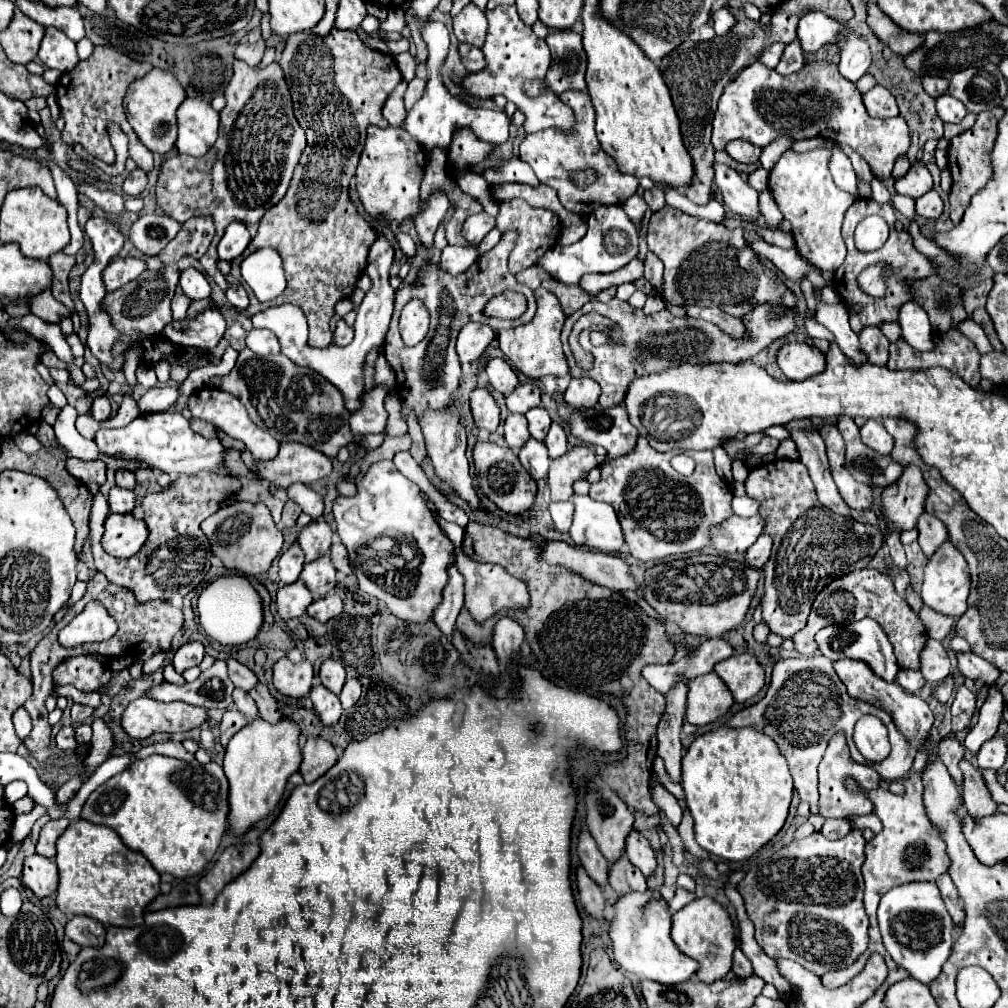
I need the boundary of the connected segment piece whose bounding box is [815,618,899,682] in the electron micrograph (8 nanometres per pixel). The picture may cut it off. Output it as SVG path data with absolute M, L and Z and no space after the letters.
M865 618L865 620L859 620L859 622L847 624L847 626L839 626L839 624L825 626L815 634L815 640L817 640L821 654L827 656L833 662L841 660L841 658L863 660L871 666L871 670L879 678L883 678L887 682L893 682L897 672L899 672L899 666L897 666L897 660L895 660L895 654L893 654L893 646L891 646L887 634L883 632L883 628L873 618Z

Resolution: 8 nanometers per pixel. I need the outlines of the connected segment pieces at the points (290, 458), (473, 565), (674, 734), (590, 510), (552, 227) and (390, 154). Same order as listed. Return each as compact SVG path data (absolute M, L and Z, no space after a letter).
M295 444L293 448L281 446L279 454L273 460L255 464L255 476L261 482L273 484L281 490L287 490L297 482L313 484L325 478L329 472L331 460L305 444Z
M455 548L455 556L457 556L457 568L465 576L465 608L477 622L487 620L489 616L493 616L503 608L525 608L529 604L527 586L521 580L507 574L503 566L479 564L471 560L461 548Z
M681 682L675 686L667 696L667 710L663 720L657 726L657 756L663 758L667 776L673 782L681 780L681 726L685 722L685 700L687 700L687 686Z
M573 496L575 514L569 528L571 540L599 552L617 552L623 548L623 532L613 506L589 496Z
M515 198L515 200L507 200L507 202L499 204L497 228L499 230L519 230L519 240L517 240L515 252L509 258L509 270L511 270L511 274L517 274L529 266L535 266L539 262L539 258L553 246L553 242L549 242L549 238L551 238L549 234L553 234L557 230L557 214L553 214L551 210L545 210L545 208L533 208L525 200Z
M367 128L367 142L357 166L357 192L367 214L385 224L403 224L419 208L419 186L425 170L425 150L403 128Z

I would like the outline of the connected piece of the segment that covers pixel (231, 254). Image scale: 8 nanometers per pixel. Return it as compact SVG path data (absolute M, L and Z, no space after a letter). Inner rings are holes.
M233 222L225 230L225 234L223 234L223 238L221 238L219 246L217 246L219 258L221 260L229 260L229 262L235 260L235 258L239 258L245 252L245 248L249 246L249 240L251 240L251 236L249 236L245 224Z

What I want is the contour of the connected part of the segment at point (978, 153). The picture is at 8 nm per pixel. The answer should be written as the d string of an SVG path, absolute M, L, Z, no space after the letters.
M995 108L995 110L985 110L977 116L977 122L971 130L955 136L951 140L949 146L949 168L953 172L953 188L949 192L949 202L951 202L951 220L953 224L961 222L965 208L971 202L971 196L981 190L981 186L985 186L985 182L989 182L989 178L993 176L993 166L989 162L989 154L993 150L993 142L997 140L997 124L1003 118L1003 108Z

